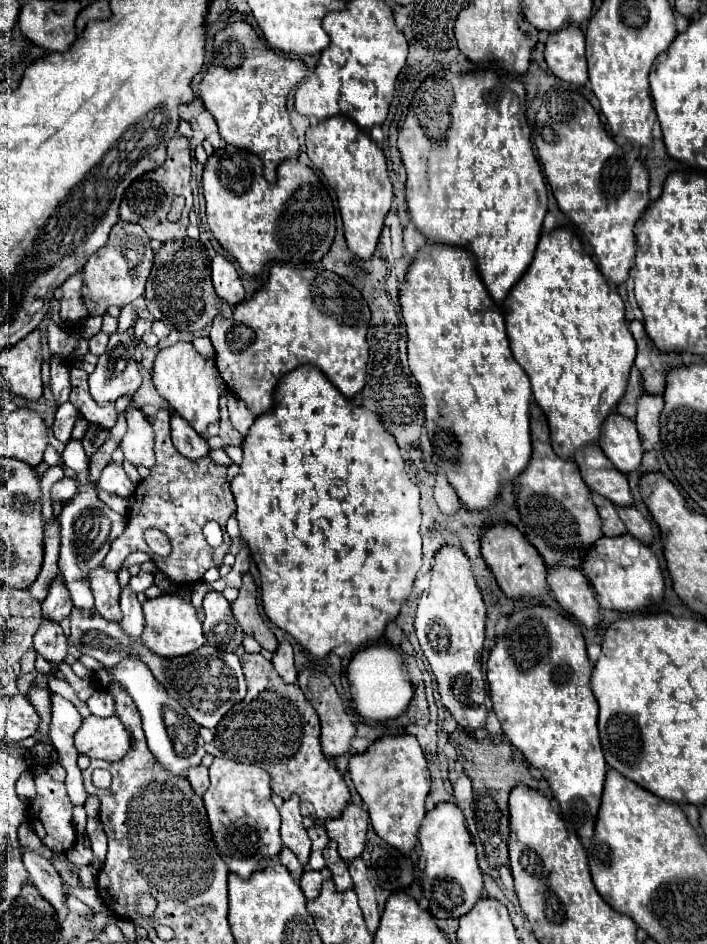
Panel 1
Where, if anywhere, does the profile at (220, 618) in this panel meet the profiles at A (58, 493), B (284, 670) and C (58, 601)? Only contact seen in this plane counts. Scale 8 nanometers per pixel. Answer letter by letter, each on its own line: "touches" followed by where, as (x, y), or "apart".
A: apart
B: apart
C: apart

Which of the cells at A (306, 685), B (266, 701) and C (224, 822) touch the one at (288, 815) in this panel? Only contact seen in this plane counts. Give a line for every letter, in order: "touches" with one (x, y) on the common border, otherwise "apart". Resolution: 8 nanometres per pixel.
A: apart
B: touches (299, 803)
C: touches (279, 827)

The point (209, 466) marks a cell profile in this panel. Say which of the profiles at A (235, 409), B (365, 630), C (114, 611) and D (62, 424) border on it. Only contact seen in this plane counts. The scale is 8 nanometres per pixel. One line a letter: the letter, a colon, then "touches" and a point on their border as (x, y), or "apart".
A: apart
B: touches (233, 498)
C: touches (107, 570)
D: apart

